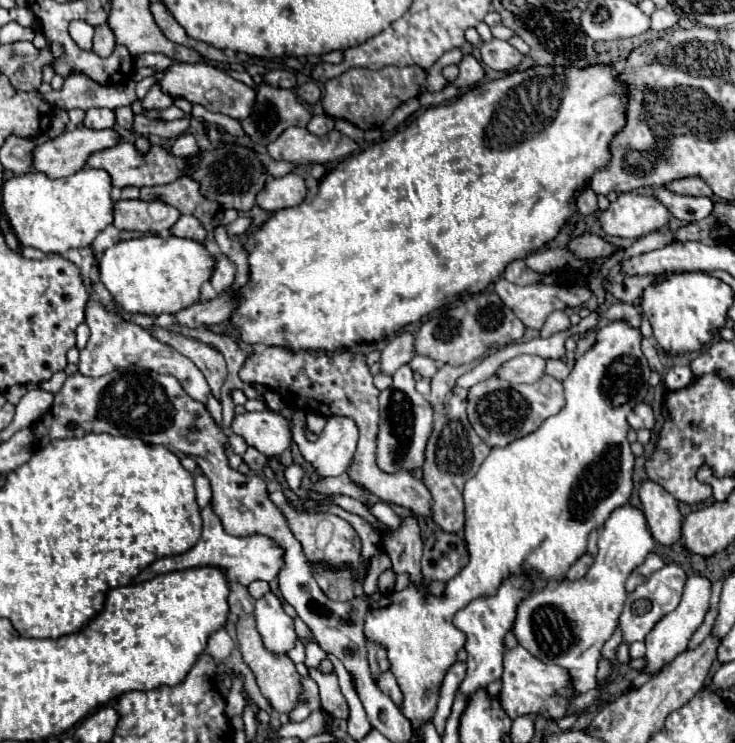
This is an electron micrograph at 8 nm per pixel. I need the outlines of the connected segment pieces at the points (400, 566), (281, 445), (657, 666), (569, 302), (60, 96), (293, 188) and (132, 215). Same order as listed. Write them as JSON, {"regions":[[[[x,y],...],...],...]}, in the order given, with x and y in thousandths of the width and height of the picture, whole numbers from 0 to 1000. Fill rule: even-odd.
{"regions":[[[[563,696],[547,701],[541,715],[531,715],[531,720],[520,723],[522,742],[533,755],[533,769],[539,774],[555,771],[558,785],[566,790],[580,790],[577,774],[571,774],[571,752],[574,752],[574,725],[571,709]]],[[[376,553],[321,559],[316,577],[362,615],[378,615],[397,599],[395,567]]],[[[950,769],[936,774],[925,814],[914,825],[903,828],[879,857],[879,890],[882,890],[882,895],[876,898],[879,906],[895,906],[901,900],[901,895],[912,892],[920,882],[925,882],[933,873],[939,857],[955,841],[958,828],[966,822],[966,806],[969,806],[969,785],[966,785],[966,779],[952,774]]],[[[680,373],[680,376],[672,381],[672,389],[675,389],[678,400],[705,424],[705,429],[707,429],[716,440],[724,440],[724,443],[737,443],[743,427],[746,427],[751,419],[767,419],[767,416],[773,416],[773,413],[789,413],[789,410],[795,410],[795,408],[805,400],[805,392],[797,389],[797,386],[740,384],[740,381],[707,386],[707,384],[699,384],[699,381],[688,378],[686,373]]],[[[112,98],[95,101],[82,122],[68,122],[57,128],[63,139],[71,139],[71,144],[79,147],[128,147],[128,144],[147,144],[158,147],[166,141],[180,141],[188,131],[182,125],[182,109],[166,112],[166,114],[150,114],[139,117],[136,112],[120,106]]],[[[392,233],[378,241],[365,241],[359,257],[348,265],[348,273],[359,284],[378,284],[386,279],[403,279],[416,265],[414,241],[403,233]]],[[[185,269],[155,271],[155,303],[166,311],[190,311],[190,314],[218,314],[229,311],[245,292],[237,279],[229,276],[229,288],[215,287],[210,291],[201,284],[205,272]]]]}

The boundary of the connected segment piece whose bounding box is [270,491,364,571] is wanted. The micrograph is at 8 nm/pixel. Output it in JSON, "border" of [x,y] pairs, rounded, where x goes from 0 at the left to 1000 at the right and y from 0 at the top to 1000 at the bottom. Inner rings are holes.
{"border":[[[384,661],[367,664],[367,672],[376,682],[384,685],[386,696],[392,699],[392,707],[395,707],[400,723],[411,731],[419,758],[441,755],[449,763],[479,763],[479,769],[484,769],[493,760],[495,752],[490,750],[490,725],[473,701],[468,701],[452,690],[405,690],[392,682]]]}

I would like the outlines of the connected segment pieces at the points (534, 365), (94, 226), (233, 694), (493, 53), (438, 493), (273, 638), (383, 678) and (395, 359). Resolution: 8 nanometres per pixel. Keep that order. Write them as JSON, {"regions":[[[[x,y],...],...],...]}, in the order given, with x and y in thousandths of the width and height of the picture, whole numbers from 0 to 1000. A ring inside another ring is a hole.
{"regions":[[[[705,478],[683,489],[675,499],[675,507],[694,515],[727,515],[740,505],[740,491],[743,486],[732,478]]],[[[114,225],[84,241],[65,241],[60,233],[41,230],[3,249],[3,281],[33,332],[84,343],[101,332],[120,332],[152,300],[150,257],[150,236],[139,227]]],[[[324,910],[316,922],[312,935],[307,939],[306,960],[310,965],[316,962],[328,962],[335,949],[331,935],[331,911]]],[[[669,52],[667,58],[656,58],[656,82],[675,96],[694,98],[707,87],[710,79],[713,74],[702,63],[697,63],[691,55]]],[[[618,529],[601,548],[601,553],[590,561],[590,577],[580,599],[580,623],[574,629],[577,634],[577,653],[585,658],[590,669],[590,704],[599,707],[604,715],[626,717],[634,704],[631,693],[631,672],[629,658],[634,645],[639,645],[653,623],[664,615],[667,602],[648,585],[645,575],[637,569],[634,559],[634,537],[629,537],[623,529]]],[[[370,795],[348,809],[348,844],[362,873],[373,879],[389,879],[405,860],[405,855],[400,852],[397,830],[389,828],[381,803]]],[[[522,903],[520,908],[514,908],[514,914],[512,914],[512,919],[514,919],[514,927],[517,930],[522,930],[541,952],[544,952],[544,946],[547,946],[547,935],[544,935],[544,925],[541,925],[541,919],[539,919],[539,911],[533,908],[533,903]]],[[[544,448],[525,462],[517,478],[517,502],[536,505],[547,491],[558,489],[563,480],[563,451]]]]}

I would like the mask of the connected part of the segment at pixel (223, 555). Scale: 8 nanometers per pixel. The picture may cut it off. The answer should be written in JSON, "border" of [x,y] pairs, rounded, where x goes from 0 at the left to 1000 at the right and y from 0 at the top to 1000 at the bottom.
{"border":[[[283,677],[275,685],[275,701],[278,701],[278,712],[275,712],[272,728],[261,739],[256,739],[248,747],[210,755],[185,777],[185,782],[201,782],[220,771],[234,771],[234,769],[248,769],[248,766],[261,766],[261,763],[297,763],[305,769],[310,782],[324,782],[329,787],[337,787],[346,779],[359,779],[367,785],[386,766],[386,739],[373,725],[365,725],[365,720],[337,720],[337,723],[310,720],[299,704],[299,696],[291,690],[288,677]]]}

